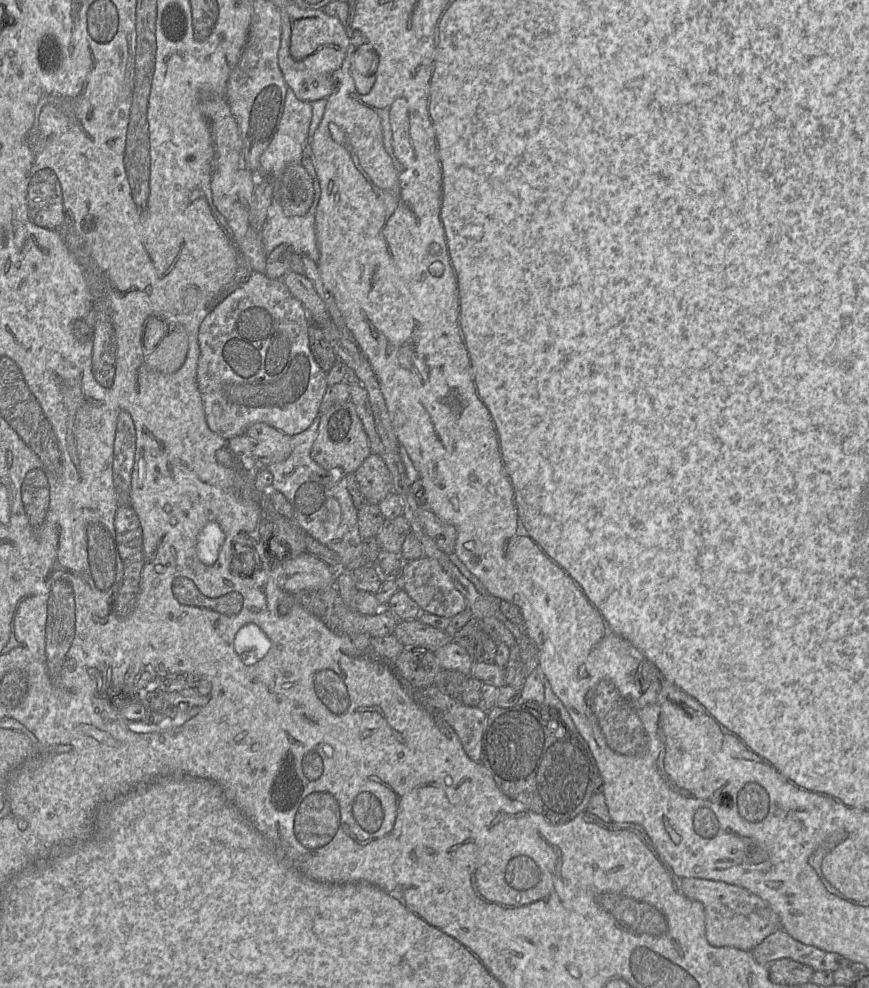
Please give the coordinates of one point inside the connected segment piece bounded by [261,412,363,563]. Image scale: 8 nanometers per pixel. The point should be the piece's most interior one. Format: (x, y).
(322, 507)

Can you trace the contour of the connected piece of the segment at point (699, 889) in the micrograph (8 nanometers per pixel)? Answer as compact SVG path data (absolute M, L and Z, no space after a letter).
M692 877L682 878L681 881L684 894L704 907L706 939L712 946L750 951L766 937L782 929L778 915L769 905L743 887Z

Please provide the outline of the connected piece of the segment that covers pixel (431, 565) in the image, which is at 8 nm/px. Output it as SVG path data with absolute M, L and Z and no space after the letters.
M422 556L419 559L404 561L399 583L410 598L420 607L422 612L452 618L467 609L467 601L463 594L455 587L450 576L434 559Z

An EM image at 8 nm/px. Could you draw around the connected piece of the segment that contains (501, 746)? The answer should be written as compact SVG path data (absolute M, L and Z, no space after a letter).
M524 702L487 712L480 763L491 773L501 792L559 825L585 811L594 792L596 762L580 738L568 731L557 711L547 705Z

